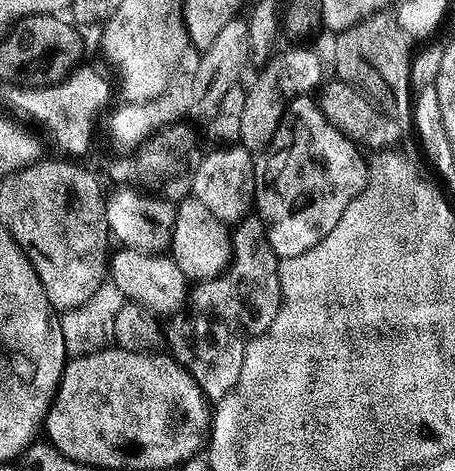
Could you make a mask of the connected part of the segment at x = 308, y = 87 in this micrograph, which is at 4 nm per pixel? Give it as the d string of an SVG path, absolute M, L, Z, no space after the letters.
M290 49L283 57L277 57L265 62L259 68L262 70L255 75L254 82L245 86L243 107L239 111L240 129L237 138L244 149L265 150L288 102L299 95L313 94L323 84L322 61L312 50Z

